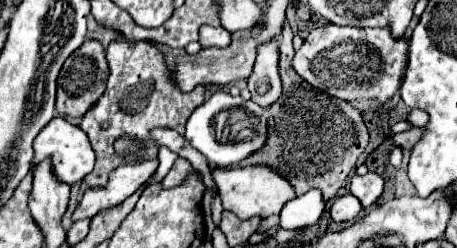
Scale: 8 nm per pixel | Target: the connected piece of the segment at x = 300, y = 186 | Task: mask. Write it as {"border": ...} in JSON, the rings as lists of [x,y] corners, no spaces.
{"border":[[[289,22],[283,26],[283,34],[279,36],[279,72],[283,80],[281,98],[269,108],[269,140],[267,144],[243,160],[237,166],[247,164],[267,164],[277,168],[291,184],[297,194],[305,194],[311,188],[319,188],[325,200],[333,200],[343,186],[347,174],[355,166],[357,158],[365,152],[369,144],[367,124],[357,108],[339,98],[331,98],[317,88],[311,88],[291,66],[293,60],[293,32]]]}

